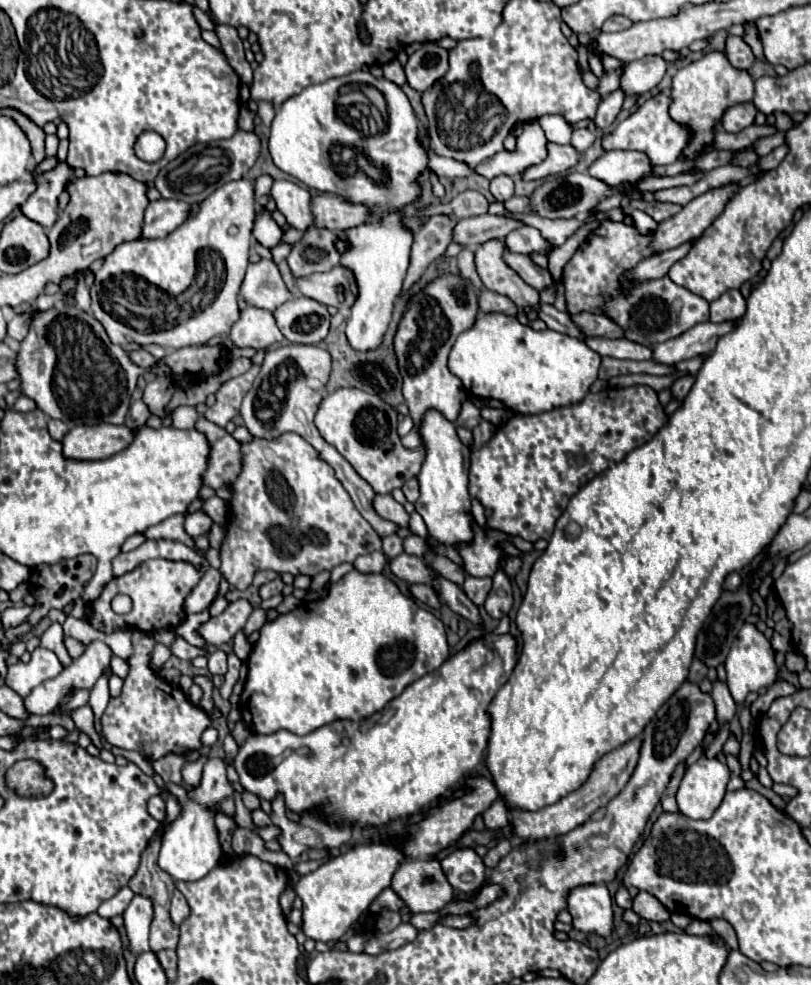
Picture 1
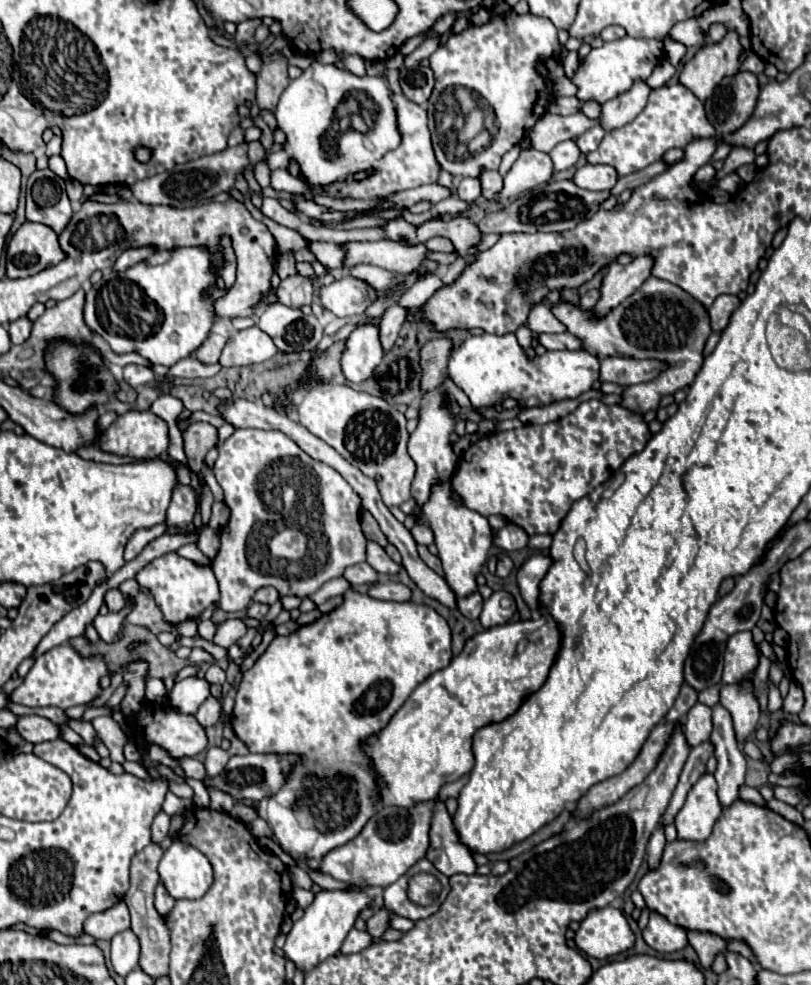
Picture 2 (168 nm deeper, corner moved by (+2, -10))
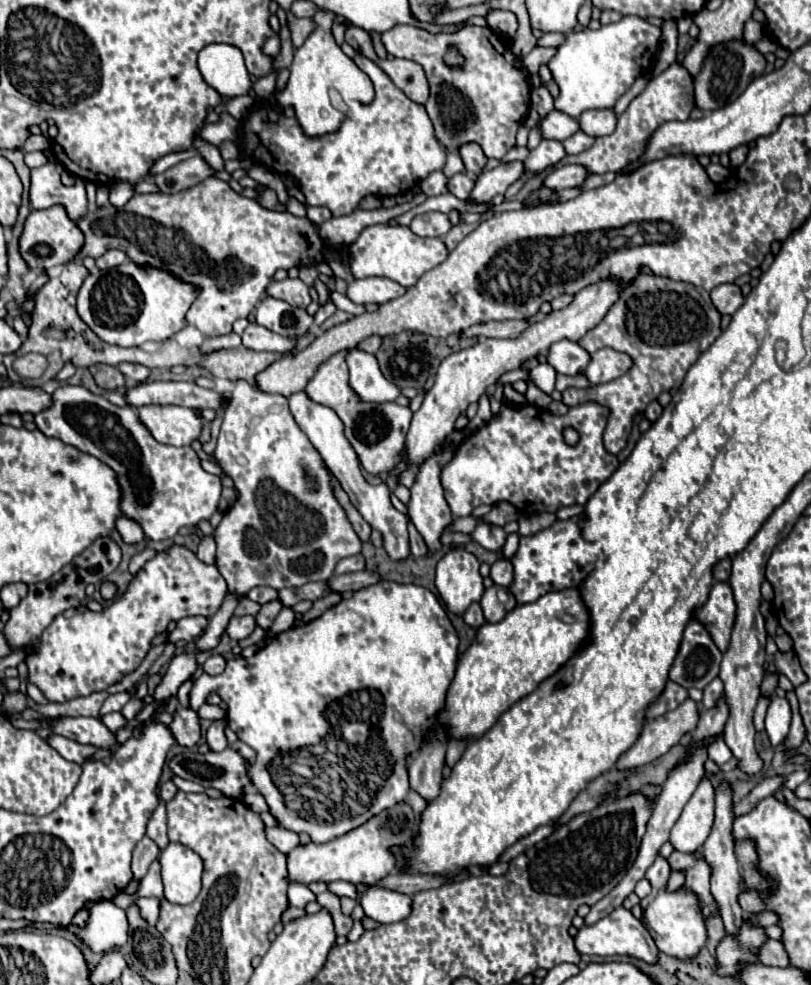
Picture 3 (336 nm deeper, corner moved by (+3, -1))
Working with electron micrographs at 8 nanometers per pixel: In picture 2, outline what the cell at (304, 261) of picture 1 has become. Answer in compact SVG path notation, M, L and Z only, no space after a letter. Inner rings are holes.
M300 274L282 280L280 286L276 288L278 302L284 306L290 306L290 308L302 308L302 306L310 304L312 296L314 296L312 282Z

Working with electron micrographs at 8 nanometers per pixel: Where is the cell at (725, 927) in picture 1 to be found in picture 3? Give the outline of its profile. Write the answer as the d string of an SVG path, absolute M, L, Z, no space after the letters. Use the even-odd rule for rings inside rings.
M765 941L765 947L761 947L761 955L757 955L757 959L763 965L775 965L775 967L787 967L789 959L787 953L783 949L783 945L779 941Z

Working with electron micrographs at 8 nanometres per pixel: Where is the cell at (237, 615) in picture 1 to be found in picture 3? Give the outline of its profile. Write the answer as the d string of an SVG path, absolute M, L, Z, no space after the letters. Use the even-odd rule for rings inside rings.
M243 615L243 617L231 617L229 619L229 625L227 625L227 635L233 639L233 641L241 641L245 637L249 637L255 629L255 617L251 615Z

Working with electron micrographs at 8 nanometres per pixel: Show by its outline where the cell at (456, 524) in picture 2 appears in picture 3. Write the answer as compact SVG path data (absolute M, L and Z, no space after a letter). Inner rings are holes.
M463 547L449 549L437 563L435 585L449 611L461 615L485 591L477 557Z

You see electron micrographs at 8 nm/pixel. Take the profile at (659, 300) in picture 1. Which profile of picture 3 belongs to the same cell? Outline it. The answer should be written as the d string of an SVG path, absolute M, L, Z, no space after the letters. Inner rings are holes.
M641 273L621 291L619 301L607 311L603 321L587 331L579 341L579 345L587 351L611 347L615 351L631 355L631 359L635 361L631 371L609 383L595 385L589 391L567 389L563 393L563 403L571 407L583 401L597 401L609 407L611 415L603 435L603 443L609 453L619 453L631 433L633 415L637 411L643 411L663 391L681 387L687 369L721 335L719 323L721 315L713 307L709 293L701 287L673 281L655 273Z

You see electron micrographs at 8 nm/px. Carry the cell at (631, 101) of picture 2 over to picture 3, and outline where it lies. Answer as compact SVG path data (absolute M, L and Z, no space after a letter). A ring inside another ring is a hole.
M589 109L583 111L579 117L579 125L587 135L601 137L601 135L611 135L615 131L617 115L613 109Z

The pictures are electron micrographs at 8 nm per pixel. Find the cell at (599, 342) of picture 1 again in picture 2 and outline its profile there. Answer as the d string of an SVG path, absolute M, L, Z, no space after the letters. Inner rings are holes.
M562 332L562 334L534 334L534 338L546 350L582 350L582 342L576 336L572 336L570 332Z

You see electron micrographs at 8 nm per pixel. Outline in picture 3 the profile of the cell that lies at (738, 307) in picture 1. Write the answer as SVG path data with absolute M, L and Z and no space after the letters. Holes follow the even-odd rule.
M725 283L711 291L711 301L721 315L733 315L743 303L743 295L735 283Z

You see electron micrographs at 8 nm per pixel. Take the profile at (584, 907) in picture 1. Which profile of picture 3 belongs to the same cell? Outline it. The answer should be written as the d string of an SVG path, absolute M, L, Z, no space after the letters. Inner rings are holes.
M617 907L615 911L611 911L607 917L599 919L593 925L583 925L575 937L575 947L577 951L589 953L589 955L631 955L637 959L643 959L647 963L653 963L657 959L657 947L649 935L649 931L643 927L643 923L639 919L635 919L631 915L631 911L627 911L625 907Z

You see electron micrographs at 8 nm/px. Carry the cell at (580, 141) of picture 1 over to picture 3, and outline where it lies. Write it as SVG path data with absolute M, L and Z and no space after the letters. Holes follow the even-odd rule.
M543 139L539 147L535 147L525 159L525 167L529 171L541 171L559 163L563 157L565 157L563 143L557 143L557 139Z

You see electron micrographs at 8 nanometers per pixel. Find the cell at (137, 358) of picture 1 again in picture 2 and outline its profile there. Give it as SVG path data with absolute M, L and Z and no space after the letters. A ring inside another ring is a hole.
M128 364L124 368L124 380L132 386L132 388L138 388L138 386L144 386L144 384L150 384L154 380L154 372L146 366L136 366L136 364Z

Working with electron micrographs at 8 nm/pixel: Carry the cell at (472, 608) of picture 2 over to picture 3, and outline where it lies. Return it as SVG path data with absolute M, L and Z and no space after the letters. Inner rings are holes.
M471 603L469 607L467 607L467 611L463 613L463 619L465 619L465 623L469 623L471 627L481 627L483 623L485 623L485 617L483 617L483 611L481 611L481 605L479 603Z

